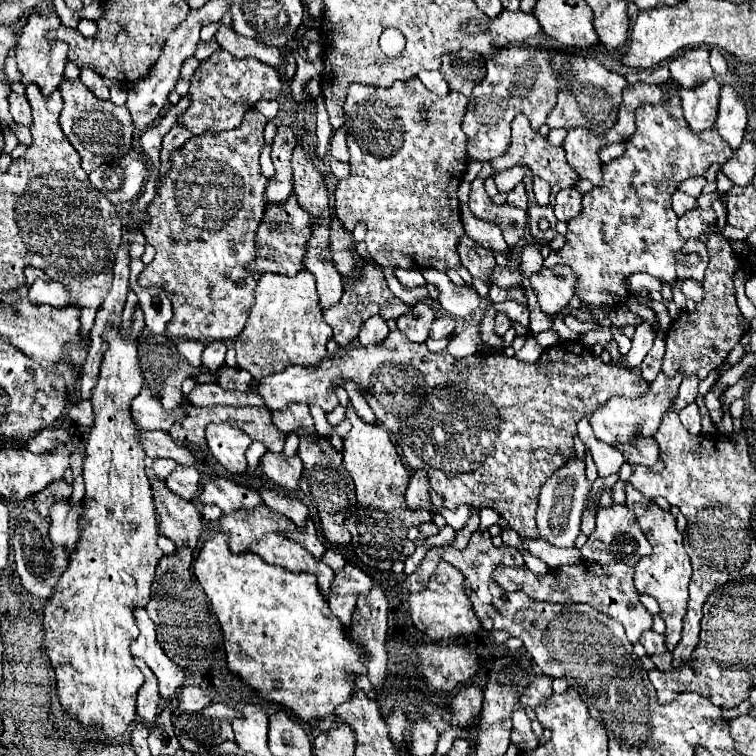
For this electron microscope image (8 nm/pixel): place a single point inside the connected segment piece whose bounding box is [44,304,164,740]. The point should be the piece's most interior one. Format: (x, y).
(89, 626)

